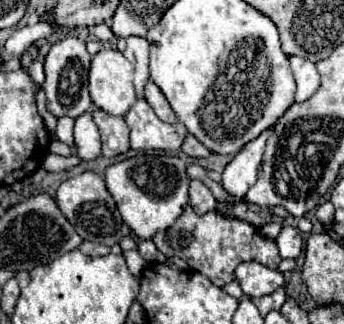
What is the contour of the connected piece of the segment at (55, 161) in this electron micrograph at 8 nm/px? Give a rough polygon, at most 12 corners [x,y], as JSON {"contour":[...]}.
{"contour":[[78,156],[44,158],[46,172],[64,172],[80,164]]}

